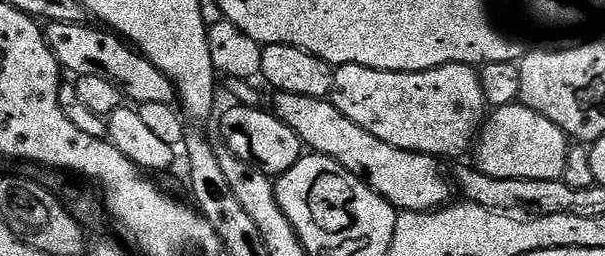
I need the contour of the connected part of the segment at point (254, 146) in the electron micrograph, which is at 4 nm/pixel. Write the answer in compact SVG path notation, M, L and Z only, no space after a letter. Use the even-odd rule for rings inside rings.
M232 106L220 120L220 140L225 144L227 155L250 164L269 178L278 178L297 164L302 155L300 139L277 120L269 111L264 113L254 106Z

